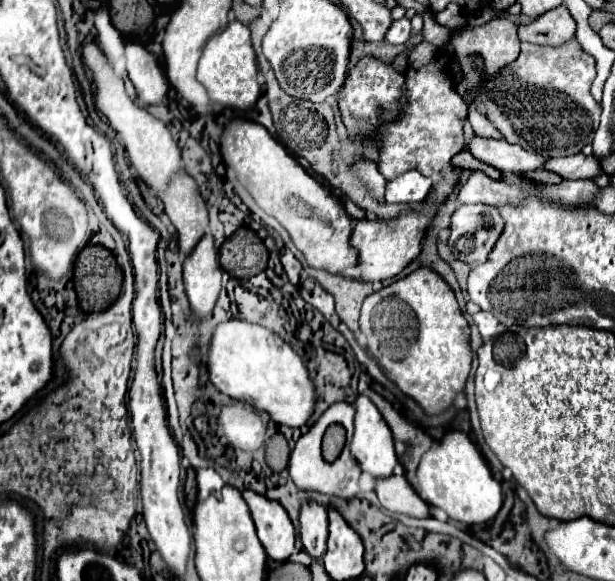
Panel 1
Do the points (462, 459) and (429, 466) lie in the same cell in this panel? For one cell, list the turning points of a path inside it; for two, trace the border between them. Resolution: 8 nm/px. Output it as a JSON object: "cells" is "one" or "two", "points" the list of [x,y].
{"cells":"one","points":[[455,468]]}

